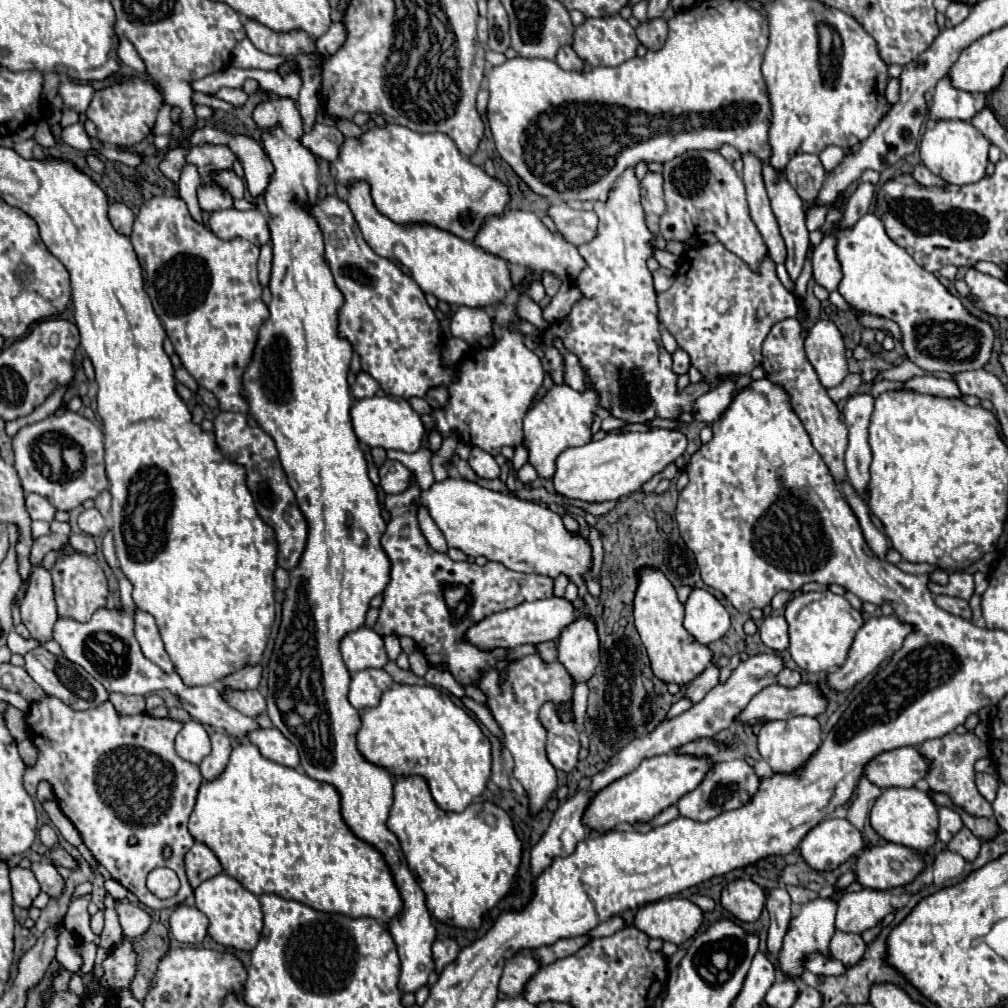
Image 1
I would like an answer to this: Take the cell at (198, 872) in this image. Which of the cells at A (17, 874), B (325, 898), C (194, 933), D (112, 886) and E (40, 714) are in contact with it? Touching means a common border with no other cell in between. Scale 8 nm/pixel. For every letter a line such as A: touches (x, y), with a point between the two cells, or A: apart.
A: apart
B: touches (213, 853)
C: apart
D: apart
E: touches (184, 867)

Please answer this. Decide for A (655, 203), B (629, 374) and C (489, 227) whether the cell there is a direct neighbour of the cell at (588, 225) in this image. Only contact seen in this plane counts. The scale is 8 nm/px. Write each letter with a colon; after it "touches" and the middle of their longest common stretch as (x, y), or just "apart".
A: apart
B: touches (596, 227)
C: touches (567, 239)

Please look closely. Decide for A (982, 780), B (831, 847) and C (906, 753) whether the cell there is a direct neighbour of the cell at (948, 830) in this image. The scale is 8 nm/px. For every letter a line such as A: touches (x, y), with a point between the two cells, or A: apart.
A: apart
B: apart
C: apart

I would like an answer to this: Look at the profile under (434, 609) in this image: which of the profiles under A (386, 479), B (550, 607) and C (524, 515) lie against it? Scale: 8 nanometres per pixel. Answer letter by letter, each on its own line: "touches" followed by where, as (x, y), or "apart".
A: touches (400, 492)
B: touches (492, 614)
C: touches (519, 571)

